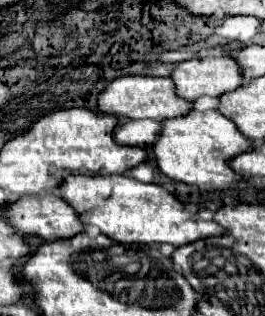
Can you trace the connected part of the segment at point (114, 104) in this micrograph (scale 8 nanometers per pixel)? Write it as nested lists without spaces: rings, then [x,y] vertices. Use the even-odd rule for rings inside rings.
[[[141,75],[117,77],[117,79],[109,81],[97,97],[97,111],[99,113],[127,117],[127,119],[161,121],[163,117],[179,117],[181,113],[187,113],[189,109],[191,109],[191,103],[173,93],[173,83],[167,77],[141,77]]]

